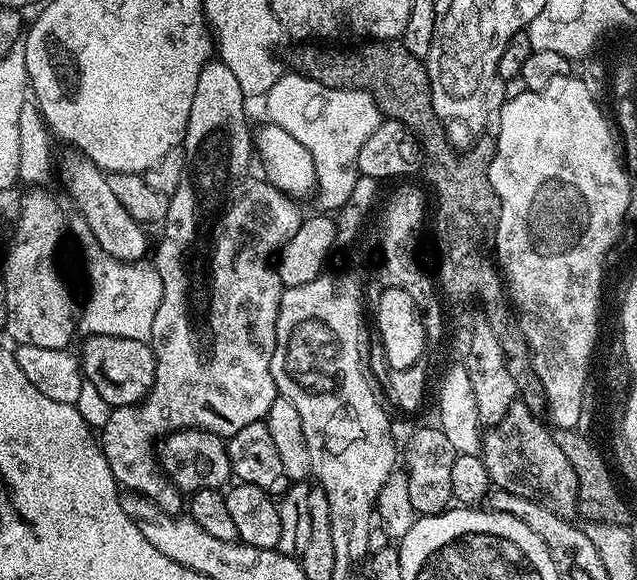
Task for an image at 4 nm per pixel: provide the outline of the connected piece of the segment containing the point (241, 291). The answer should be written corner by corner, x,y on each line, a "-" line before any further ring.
210,60
202,68
202,72
198,76
198,88
194,88
194,101
190,104
190,120
188,127
184,133
184,141
182,149
184,152
184,175
182,176
182,184
178,184
178,188
169,197
169,210
162,221
162,228
164,231
160,234
160,243
155,243
154,254
156,250
156,259
154,265
160,272
160,279
162,280
162,300
158,304
158,312
154,316
154,328
152,329
152,336
162,336
166,338
172,322
180,320
182,328
186,328
186,336
190,338
190,346
194,352
194,358
200,364
200,370
204,374
194,374
196,372
196,362
194,366
164,366
170,360
170,352
166,352
166,356
160,350
159,356
156,358
156,375
154,376
154,384
144,395
144,401
135,406
117,406
109,409
108,419
104,422
104,427
98,430
98,441
102,452
106,456
106,460
110,464
110,472
116,478
117,483
125,491
134,494
143,494
144,497
152,501
156,507
162,512
167,514
179,515
180,510
185,509
186,498
181,491
177,490
168,480
168,475
160,469
158,461
158,454
154,447
161,440
174,433
175,430
205,430
211,434
218,434
221,436
231,436
236,434
242,428
246,428
246,424
254,424
261,420
267,419
270,412
270,404
274,404
274,400
278,397
276,393
276,385
274,384
274,376
270,372
270,360
274,352
274,344
276,343
276,321
278,320
278,304
280,303
280,296
282,293
282,285
277,270
277,255
281,251
281,247
288,238
294,236
295,230
301,224
302,214
298,207
297,199
290,198
288,195
283,194
277,186
272,185
271,182
265,180
263,177
254,175
248,171
248,166
244,162
236,162
236,150
228,142
240,142
248,134
248,126
244,121
247,120
248,114
244,111
246,99
242,88
238,88
238,79
234,77
234,72
230,72
230,68
226,68
226,64
219,60

